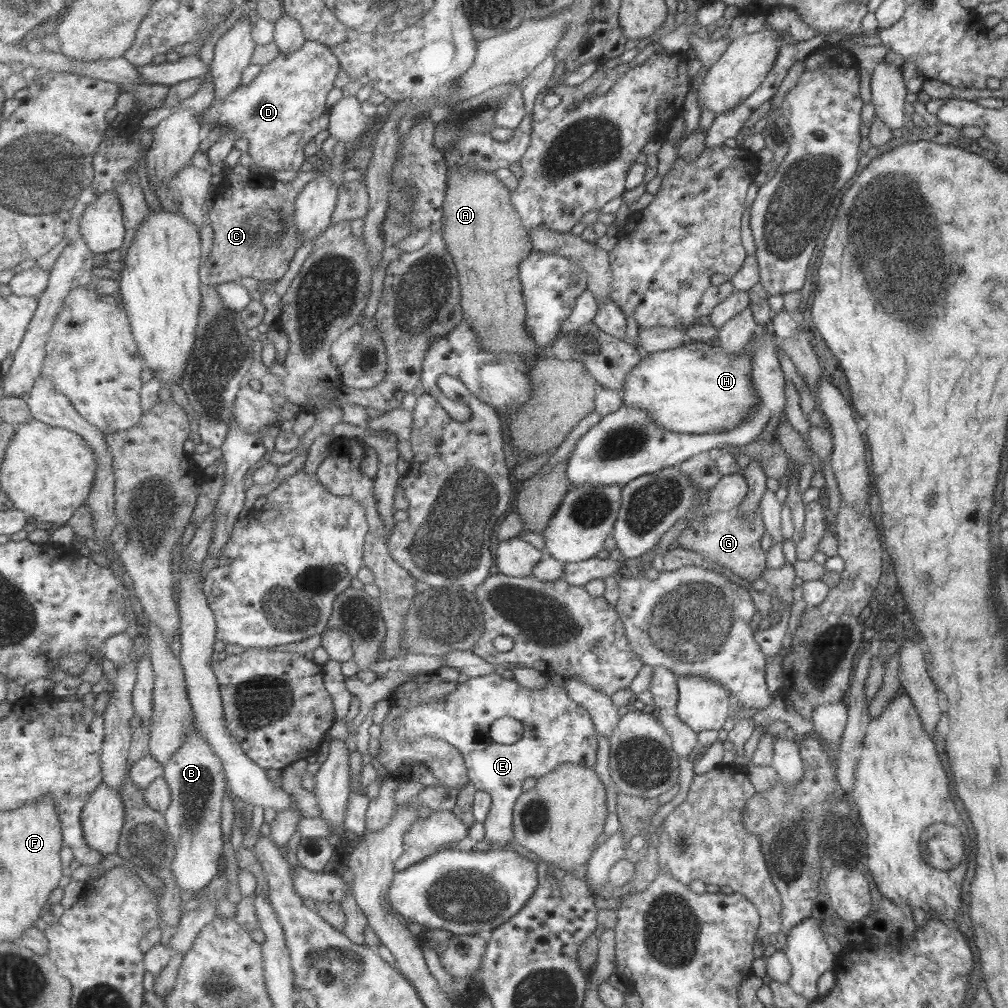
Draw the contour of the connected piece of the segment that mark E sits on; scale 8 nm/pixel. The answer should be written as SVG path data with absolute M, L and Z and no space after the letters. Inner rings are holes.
M500 672L488 676L471 677L458 690L438 700L428 700L410 708L396 724L399 738L414 744L424 737L444 739L464 753L471 782L479 790L493 796L493 809L485 822L486 838L494 842L496 850L510 850L516 840L515 810L528 778L542 779L564 764L596 765L598 729L591 713L583 704L572 699L566 684L558 686L550 681L544 689L532 689L516 679L508 679ZM504 716L522 720L526 732L516 744L500 744L491 736L492 726Z

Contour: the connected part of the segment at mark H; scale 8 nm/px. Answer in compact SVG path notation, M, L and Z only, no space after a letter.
M752 338L740 354L724 354L722 346L698 342L670 350L652 352L643 358L622 385L623 404L652 412L652 420L662 428L690 434L714 434L742 423L760 401L752 386L752 353L758 338Z

